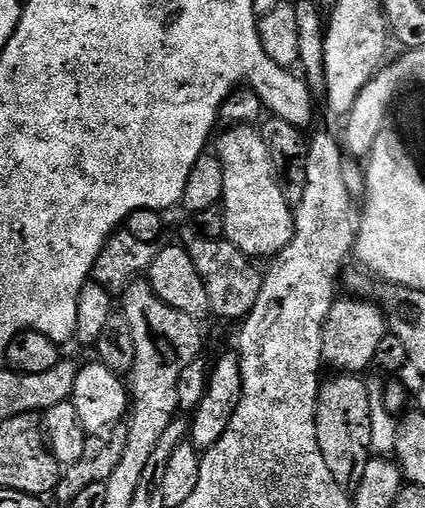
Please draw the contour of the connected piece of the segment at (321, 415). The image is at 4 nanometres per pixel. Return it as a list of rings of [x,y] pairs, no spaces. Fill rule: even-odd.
[[[339,373],[338,378],[330,378],[318,387],[318,407],[316,408],[316,436],[324,464],[343,490],[350,492],[360,484],[364,468],[370,463],[372,451],[372,416],[369,414],[369,388],[361,377]]]

